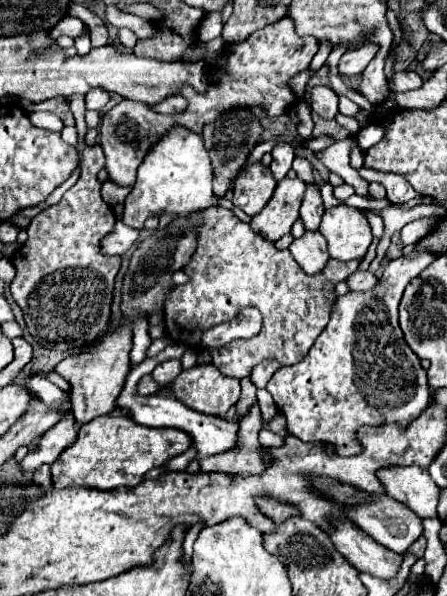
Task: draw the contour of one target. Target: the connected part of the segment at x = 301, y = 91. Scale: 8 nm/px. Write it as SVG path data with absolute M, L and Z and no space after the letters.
M305 69L305 71L297 73L297 75L289 81L289 87L291 87L291 91L295 93L295 97L297 97L299 101L303 101L303 95L305 95L305 91L307 91L307 83L309 83L311 77L313 77L311 69Z

